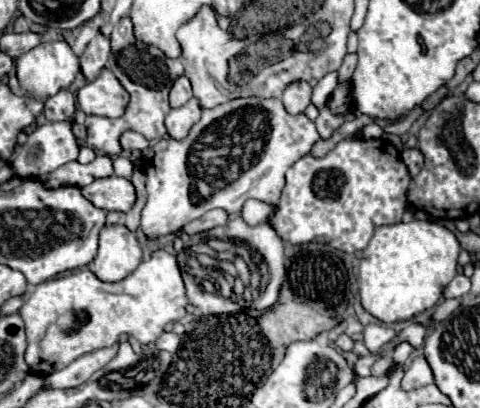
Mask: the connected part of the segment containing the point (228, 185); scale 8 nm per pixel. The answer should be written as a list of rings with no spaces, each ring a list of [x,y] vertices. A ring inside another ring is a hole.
[[[234,98],[216,108],[202,110],[202,118],[192,126],[184,140],[164,138],[142,154],[142,170],[146,174],[148,190],[148,202],[142,210],[142,232],[152,240],[180,232],[184,224],[200,218],[212,208],[238,214],[248,198],[278,204],[286,170],[294,160],[306,156],[318,140],[320,136],[314,122],[310,122],[306,114],[288,114],[278,98]]]

